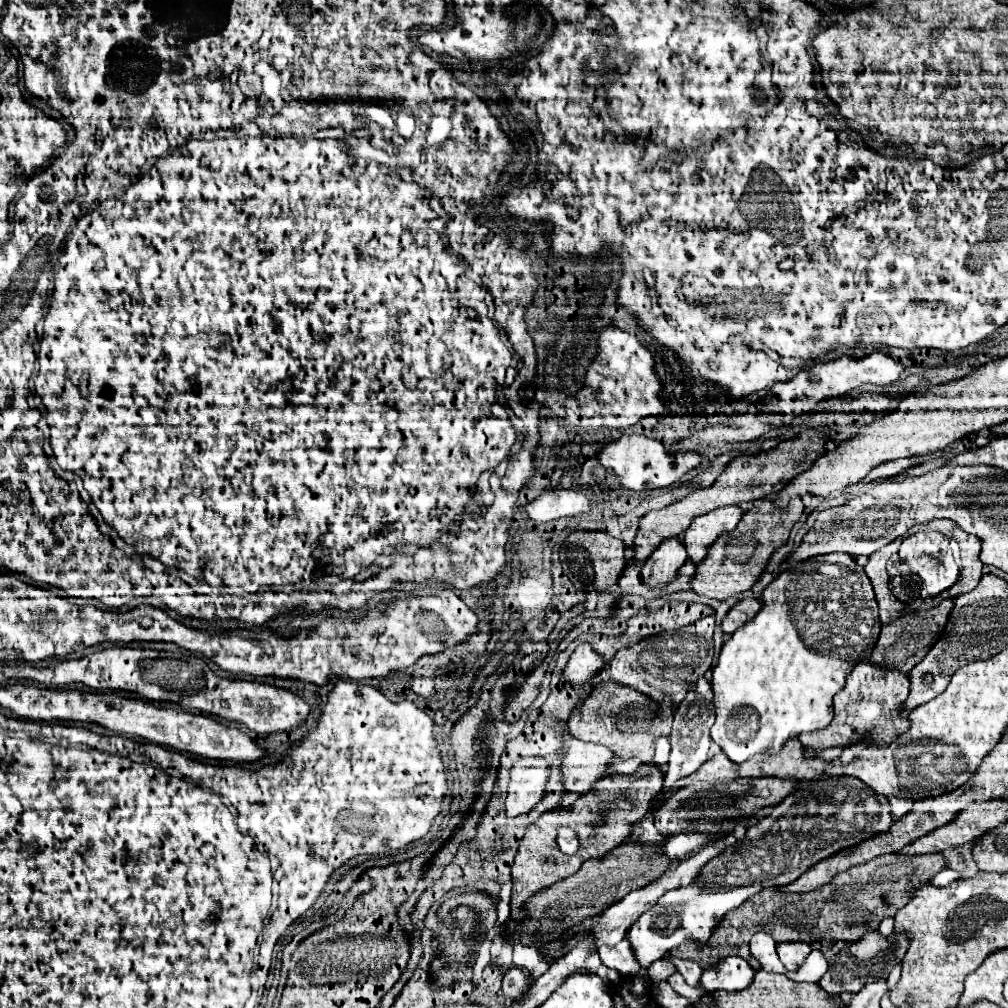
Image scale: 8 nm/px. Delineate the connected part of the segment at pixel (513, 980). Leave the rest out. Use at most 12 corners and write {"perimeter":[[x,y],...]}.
{"perimeter":[[514,968],[502,980],[502,992],[512,1002],[532,982],[528,972]]}

